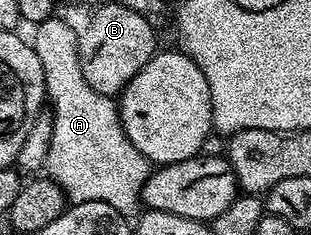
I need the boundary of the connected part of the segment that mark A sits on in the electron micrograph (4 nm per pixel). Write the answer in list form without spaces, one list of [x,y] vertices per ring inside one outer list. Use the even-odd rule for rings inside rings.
[[[54,16],[36,23],[34,30],[37,31],[31,37],[31,45],[39,56],[39,64],[43,64],[45,96],[48,105],[53,105],[53,135],[45,161],[48,177],[59,184],[70,203],[102,202],[111,204],[111,208],[116,210],[129,212],[133,205],[141,202],[141,189],[145,187],[145,181],[151,173],[150,162],[139,152],[139,148],[135,148],[135,144],[131,144],[131,140],[127,140],[121,126],[118,103],[112,97],[95,92],[95,88],[91,88],[87,80],[83,80],[83,68],[79,68],[78,31],[75,26],[73,30],[71,23],[64,22],[60,16]]]

